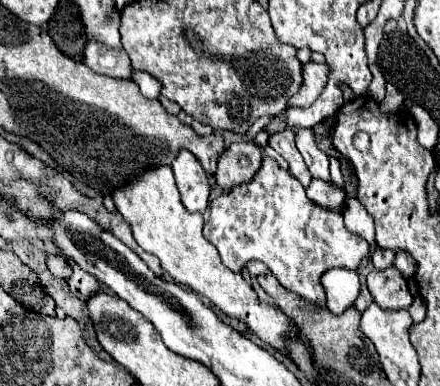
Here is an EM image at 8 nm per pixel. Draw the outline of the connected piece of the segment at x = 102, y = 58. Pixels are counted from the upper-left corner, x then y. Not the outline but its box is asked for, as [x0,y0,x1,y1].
[83,41,131,79]

